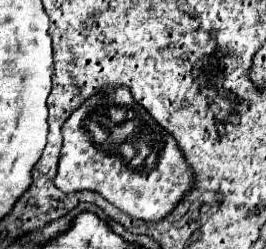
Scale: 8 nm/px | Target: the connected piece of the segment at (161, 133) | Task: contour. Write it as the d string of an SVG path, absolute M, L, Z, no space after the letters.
M110 85L104 91L100 89L96 95L86 99L66 119L66 123L62 125L62 135L64 143L58 163L58 175L54 179L54 185L62 193L96 191L120 211L136 219L158 223L174 211L174 207L182 201L182 197L190 193L190 189L194 189L194 171L190 171L192 167L186 163L186 157L178 147L176 139L166 133L142 105L132 99L126 85Z

